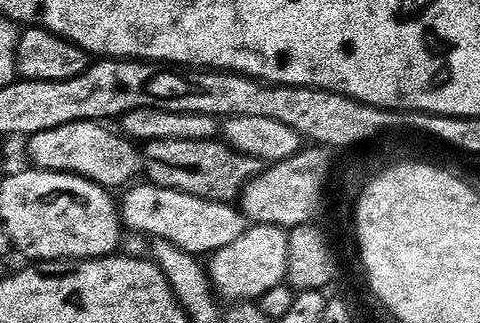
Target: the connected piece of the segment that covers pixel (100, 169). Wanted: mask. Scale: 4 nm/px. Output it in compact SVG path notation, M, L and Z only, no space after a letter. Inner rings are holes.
M72 121L61 128L29 135L26 146L27 163L39 170L81 175L107 190L115 190L114 188L126 183L129 185L134 180L134 174L138 174L140 170L139 149L119 131L112 131L104 126L107 125L94 121Z

